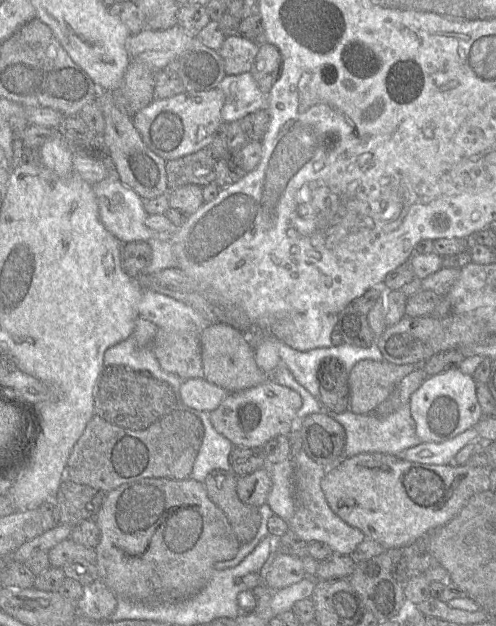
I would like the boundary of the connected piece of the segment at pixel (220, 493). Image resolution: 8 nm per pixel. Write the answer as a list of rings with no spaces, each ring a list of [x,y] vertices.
[[[216,469],[210,472],[203,484],[211,501],[229,520],[239,543],[250,542],[261,524],[258,507],[244,504],[237,495],[237,476],[232,470]]]

